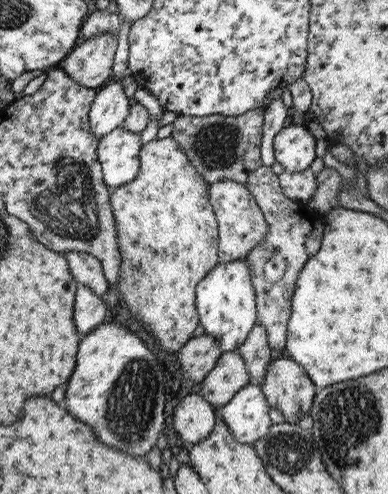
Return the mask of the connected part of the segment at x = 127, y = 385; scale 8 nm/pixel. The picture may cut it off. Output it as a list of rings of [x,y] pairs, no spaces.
[[[104,322],[81,336],[76,351],[75,368],[67,381],[65,407],[67,411],[89,425],[99,441],[117,447],[125,453],[143,457],[156,444],[163,428],[164,377],[163,367],[155,355],[133,332],[119,322]]]

